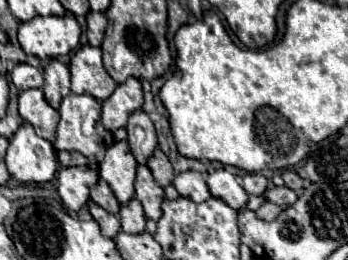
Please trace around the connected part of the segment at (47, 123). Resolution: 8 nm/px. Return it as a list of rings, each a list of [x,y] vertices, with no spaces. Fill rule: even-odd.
[[[42,89],[20,91],[20,115],[36,129],[42,139],[50,143],[56,139],[56,125],[60,121],[60,115],[46,103]]]

